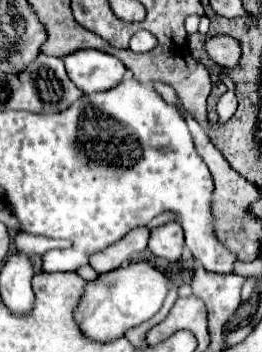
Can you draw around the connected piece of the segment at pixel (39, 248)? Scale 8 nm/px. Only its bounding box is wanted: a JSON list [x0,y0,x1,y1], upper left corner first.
[16,232,70,256]

